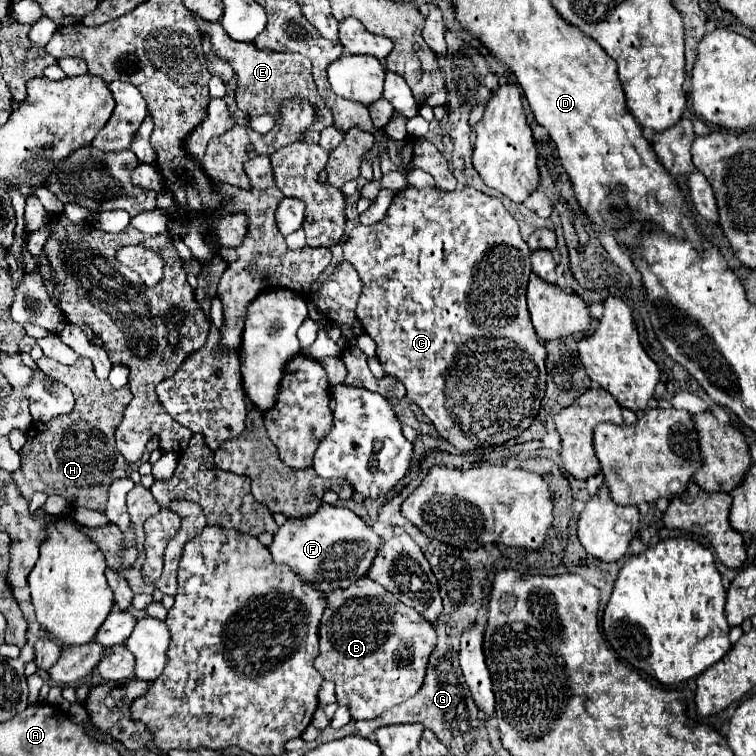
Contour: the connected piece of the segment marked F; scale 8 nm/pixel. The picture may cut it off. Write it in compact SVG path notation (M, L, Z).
M333 505L319 507L317 513L309 515L307 519L289 519L283 527L279 527L279 531L275 533L273 545L269 547L275 563L289 565L305 583L315 585L323 593L349 587L357 579L365 577L367 571L371 569L373 559L379 549L381 549L381 537L361 517L357 517L347 507L333 507Z

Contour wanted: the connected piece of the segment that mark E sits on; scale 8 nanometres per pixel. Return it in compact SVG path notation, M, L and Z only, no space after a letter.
M195 17L201 33L211 37L213 49L219 53L221 59L225 59L237 79L239 79L239 89L237 89L237 107L247 113L247 115L277 115L277 107L281 101L291 99L291 97L307 97L309 101L321 103L321 95L317 93L317 87L311 77L311 61L299 53L275 53L275 51L261 51L253 43L239 43L233 41L225 29L219 23L207 23L201 17Z

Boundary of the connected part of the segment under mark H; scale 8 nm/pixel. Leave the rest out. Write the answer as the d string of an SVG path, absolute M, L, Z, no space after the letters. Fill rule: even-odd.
M41 357L37 365L47 377L71 389L71 393L75 395L75 409L69 415L61 415L47 425L31 425L31 429L27 431L27 443L19 451L21 465L11 473L17 489L27 499L31 499L33 493L43 491L45 495L65 497L75 509L87 507L103 513L109 485L119 477L129 477L131 471L145 463L151 451L159 447L159 439L147 443L141 461L127 463L117 451L115 427L121 423L123 411L131 401L129 387L113 389L107 379L97 379L93 363L87 357L79 357L73 365L61 365L49 357Z

